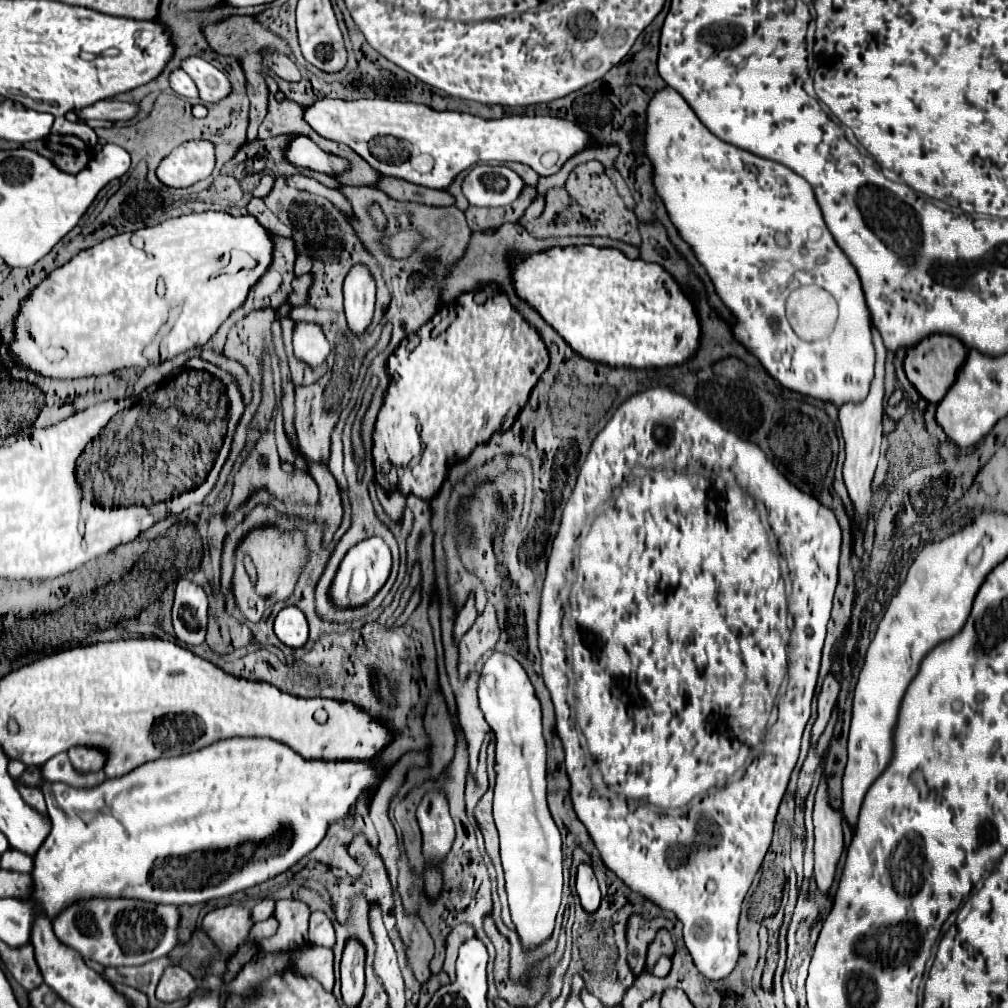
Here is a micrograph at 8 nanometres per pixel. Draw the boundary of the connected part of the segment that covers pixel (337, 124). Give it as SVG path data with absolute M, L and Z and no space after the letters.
M317 99L313 105L305 107L303 109L303 119L311 125L313 131L317 131L321 137L325 139L331 139L331 141L337 141L337 143L343 143L343 145L349 145L355 153L359 153L371 167L375 167L379 173L387 175L387 177L399 177L399 179L405 179L405 181L411 181L411 183L417 183L417 185L425 185L425 187L431 187L431 189L447 189L451 185L451 179L455 179L457 173L469 169L471 165L479 163L479 161L485 161L485 163L507 163L507 161L517 161L517 163L525 163L529 165L537 175L541 177L547 177L547 175L555 175L563 163L573 157L575 153L583 151L585 147L589 147L593 143L593 139L589 137L589 133L585 133L581 127L577 127L575 123L571 121L565 121L565 119L557 119L557 117L527 117L527 115L513 115L513 117L503 117L503 119L481 119L481 117L475 117L475 115L467 115L467 113L457 113L457 111L433 111L425 105L415 105L415 103L401 103L401 101L387 101L387 99L357 99L357 101L341 101L341 99Z

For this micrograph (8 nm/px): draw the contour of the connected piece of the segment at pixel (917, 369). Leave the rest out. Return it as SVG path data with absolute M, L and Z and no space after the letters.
M931 335L931 337L923 339L919 345L907 349L905 373L907 373L909 381L915 385L915 389L929 403L937 405L945 397L945 393L951 389L951 385L955 383L955 377L965 361L965 357L967 357L967 347L959 339L947 337L947 335Z

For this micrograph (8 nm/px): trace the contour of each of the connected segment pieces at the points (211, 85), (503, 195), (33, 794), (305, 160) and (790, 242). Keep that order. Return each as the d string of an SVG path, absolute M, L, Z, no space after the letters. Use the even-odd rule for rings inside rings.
M191 55L191 57L183 59L181 69L195 81L203 103L215 103L215 101L223 99L223 95L227 95L227 91L231 91L231 85L225 79L225 75L201 57Z
M479 163L465 175L461 191L471 205L501 207L519 197L521 177L505 165Z
M15 783L17 791L21 793L23 801L33 807L37 813L41 815L47 815L47 809L45 809L45 799L43 799L43 793L39 791L39 787L29 787L29 785L21 785L21 783Z
M293 137L285 147L285 159L303 169L311 169L315 173L325 173L329 177L339 177L351 169L349 161L331 153L325 153L319 145L315 145L309 137Z
M671 87L657 91L647 105L643 147L653 167L651 179L655 193L663 201L671 223L679 237L693 249L697 261L709 273L715 293L735 317L735 323L731 325L733 339L757 357L763 369L785 389L819 401L829 401L835 407L861 403L869 393L875 365L869 311L857 271L825 227L821 209L813 199L811 185L807 185L805 179L789 167L757 157L715 137L699 121L687 101ZM763 267L771 267L771 271L763 273ZM801 285L819 285L839 303L839 321L835 323L831 337L809 343L799 339L791 329L785 317L785 301L789 293Z

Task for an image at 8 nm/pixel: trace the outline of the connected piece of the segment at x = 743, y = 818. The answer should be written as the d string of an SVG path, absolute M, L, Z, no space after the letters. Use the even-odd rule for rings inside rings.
M661 387L647 389L643 393L633 395L629 401L625 401L615 411L611 421L605 425L605 429L597 435L595 443L591 445L591 451L587 455L585 465L581 467L581 473L577 477L577 485L573 491L575 491L573 497L569 499L567 507L563 509L557 537L555 537L555 543L547 557L546 577L540 599L538 621L538 646L541 653L542 675L555 709L556 732L562 744L565 745L565 753L567 753L565 763L567 763L567 773L569 773L569 781L571 781L570 795L573 807L575 807L580 821L589 827L591 837L593 837L595 845L599 847L601 859L607 865L607 869L615 871L615 875L619 875L619 879L625 879L625 883L633 891L651 899L661 909L673 911L679 917L679 921L683 923L685 945L687 945L697 969L707 979L719 981L719 979L725 979L733 971L733 967L739 959L737 921L739 921L739 913L741 913L741 903L743 903L747 891L753 883L753 877L759 871L763 857L769 849L775 815L777 815L779 803L783 799L783 793L787 789L789 775L797 763L801 735L803 735L805 725L811 715L811 699L813 699L813 689L815 689L817 675L819 675L821 649L823 649L823 641L825 641L833 593L837 587L841 529L839 529L839 523L837 523L835 515L831 513L831 509L821 507L821 503L815 497L801 493L797 487L793 487L775 469L775 465L771 461L767 461L767 457L763 455L763 451L757 445L747 443L747 441L739 439L735 433L723 429L707 413L699 411L699 407L695 407L689 399L685 399L677 393L671 393L667 389L661 389ZM637 467L645 469L645 473L641 477L637 477L637 473L635 473ZM787 610L793 615L791 639L789 639L790 629L787 629L787 623L785 623ZM565 613L566 641L564 642L561 639L561 631ZM785 675L791 675L791 679L787 683L787 693L779 703L776 703L779 688L785 682ZM570 676L577 677L577 691L579 691L577 721L583 729L583 735L587 737L587 747L597 757L599 769L603 771L605 781L617 793L623 793L626 797L626 799L622 797L622 803L619 803L619 799L611 801L611 799L599 797L599 795L593 797L593 787L589 789L591 781L589 781L589 769L585 769L585 752L577 735L574 734L574 722L571 719L570 706L566 702L567 679L570 679ZM773 714L777 717L777 723L771 727L771 737L769 737L771 741L765 743L764 753L764 738L769 729L769 719Z

